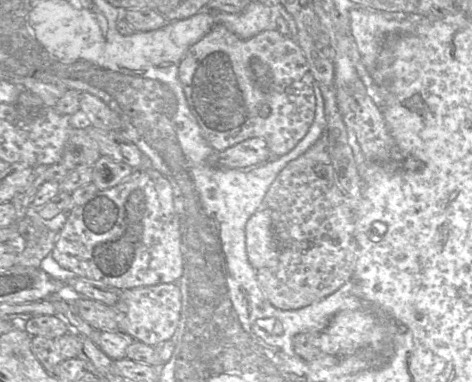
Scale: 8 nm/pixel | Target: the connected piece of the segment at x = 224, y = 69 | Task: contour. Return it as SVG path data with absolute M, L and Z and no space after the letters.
M220 24L215 25L202 39L187 50L179 65L179 80L182 84L191 112L200 126L202 136L215 151L221 152L247 139L260 137L268 144L273 157L279 157L288 153L297 145L297 143L306 135L314 119L316 105L313 87L314 78L310 71L307 59L295 40L282 35L277 30L265 30L249 39L242 39L229 31L225 26Z

